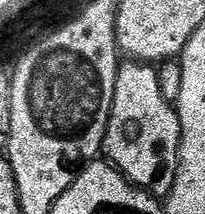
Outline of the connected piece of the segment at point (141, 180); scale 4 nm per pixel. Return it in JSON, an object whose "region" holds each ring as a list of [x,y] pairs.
{"region":[[[125,60],[118,65],[103,154],[130,184],[165,196],[173,186],[181,148],[181,121],[174,103],[163,98],[157,73],[152,65],[144,62]]]}

